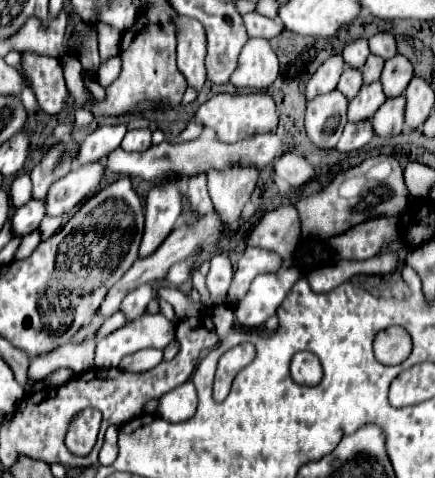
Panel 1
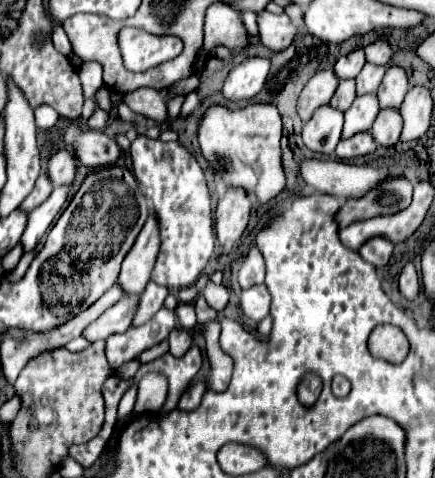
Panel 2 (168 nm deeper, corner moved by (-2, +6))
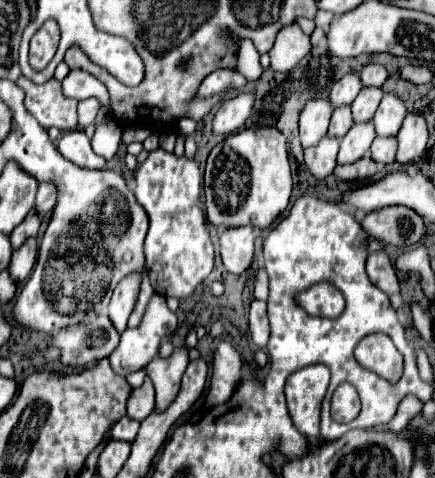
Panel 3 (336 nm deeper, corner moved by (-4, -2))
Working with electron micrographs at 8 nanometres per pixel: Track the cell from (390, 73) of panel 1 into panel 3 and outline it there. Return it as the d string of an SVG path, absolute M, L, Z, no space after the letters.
M385 94L373 116L377 136L395 136L401 128L405 114L407 114L405 102L397 100L397 96L393 94Z

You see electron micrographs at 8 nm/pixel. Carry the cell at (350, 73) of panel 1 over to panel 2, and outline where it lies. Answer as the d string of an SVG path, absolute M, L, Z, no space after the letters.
M341 80L331 100L331 106L345 112L353 104L353 100L355 100L355 80Z

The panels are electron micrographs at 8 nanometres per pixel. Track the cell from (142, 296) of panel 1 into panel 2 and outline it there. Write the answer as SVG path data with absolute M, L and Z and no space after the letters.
M123 296L119 302L107 308L95 322L91 322L81 336L89 342L97 342L107 340L113 334L125 332L131 326L131 316L135 316L135 300L139 300L139 296Z

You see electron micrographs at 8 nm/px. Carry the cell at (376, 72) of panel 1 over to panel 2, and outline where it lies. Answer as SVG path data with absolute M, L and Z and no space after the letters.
M365 64L363 70L357 76L357 96L363 94L375 94L383 76L385 76L387 66L375 66L375 64Z

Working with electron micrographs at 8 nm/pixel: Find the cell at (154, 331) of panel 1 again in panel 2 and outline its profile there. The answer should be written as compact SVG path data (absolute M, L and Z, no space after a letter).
M161 308L153 316L151 322L147 322L143 326L131 326L123 334L109 336L107 348L105 348L109 364L119 368L121 364L135 360L141 352L163 342L173 328L175 328L175 312Z

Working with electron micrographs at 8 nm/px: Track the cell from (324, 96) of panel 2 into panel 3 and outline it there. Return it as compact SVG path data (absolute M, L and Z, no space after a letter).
M329 98L309 100L309 104L305 104L299 118L299 134L303 148L315 146L319 142L319 138L327 132L331 114L333 114L333 104L329 104Z

